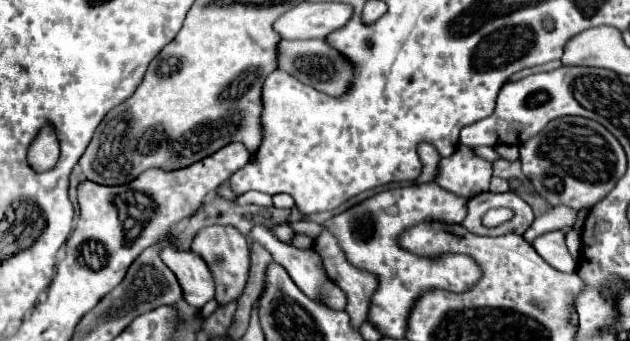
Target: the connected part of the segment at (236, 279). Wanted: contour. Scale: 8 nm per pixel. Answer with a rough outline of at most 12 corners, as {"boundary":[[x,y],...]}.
{"boundary":[[231,225],[203,229],[191,249],[207,259],[219,305],[249,275],[249,245]]}

